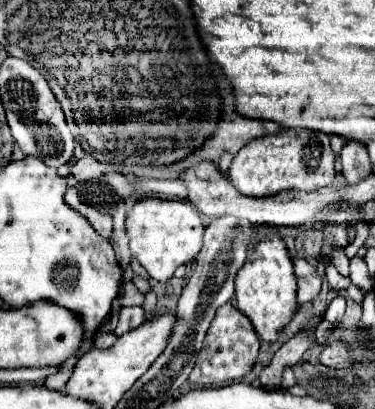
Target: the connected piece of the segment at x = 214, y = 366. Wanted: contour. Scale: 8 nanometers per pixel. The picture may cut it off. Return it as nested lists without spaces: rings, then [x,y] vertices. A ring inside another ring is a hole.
[[[226,302],[214,316],[214,328],[206,332],[200,358],[190,374],[190,382],[194,386],[222,386],[232,380],[242,380],[254,368],[258,360],[258,348],[260,338],[250,320],[232,302]]]

